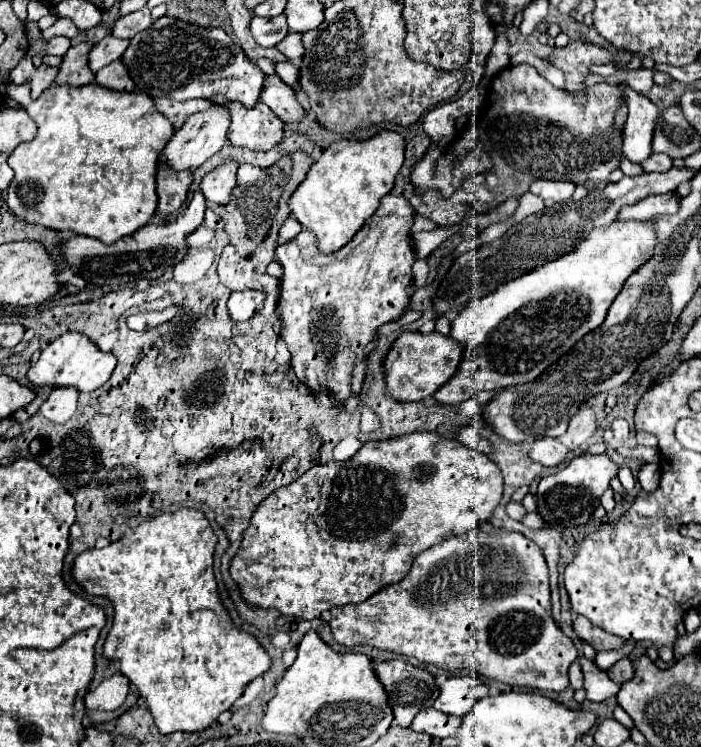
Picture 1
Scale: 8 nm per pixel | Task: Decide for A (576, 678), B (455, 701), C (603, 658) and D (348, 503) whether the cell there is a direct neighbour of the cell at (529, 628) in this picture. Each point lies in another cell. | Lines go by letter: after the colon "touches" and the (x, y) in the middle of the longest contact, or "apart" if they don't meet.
A: touches (567, 672)
B: touches (478, 676)
C: apart
D: touches (405, 575)

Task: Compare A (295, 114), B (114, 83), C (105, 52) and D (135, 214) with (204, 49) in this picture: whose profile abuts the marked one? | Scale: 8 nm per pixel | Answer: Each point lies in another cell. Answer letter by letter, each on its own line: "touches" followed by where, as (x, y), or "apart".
A: touches (263, 88)
B: touches (128, 73)
C: touches (126, 48)
D: touches (144, 93)

